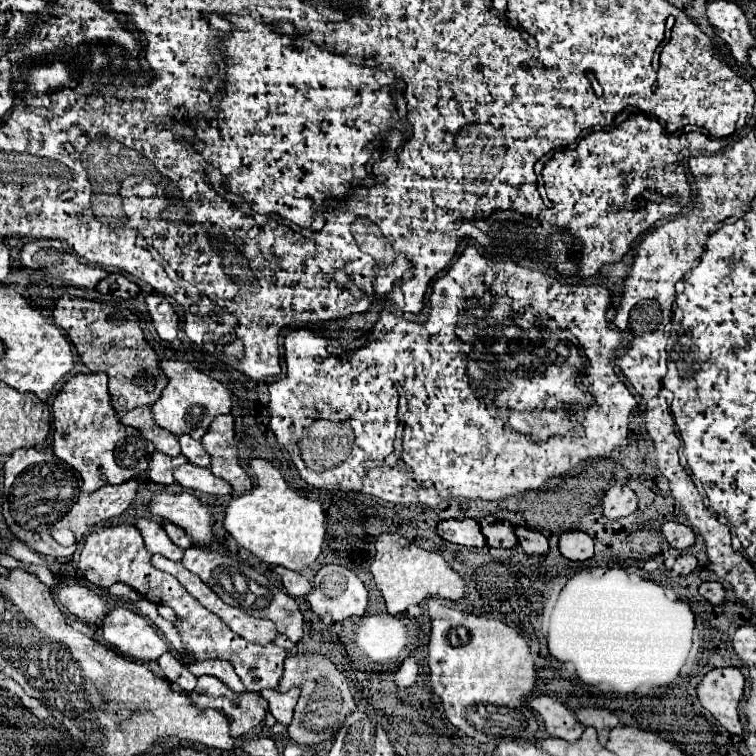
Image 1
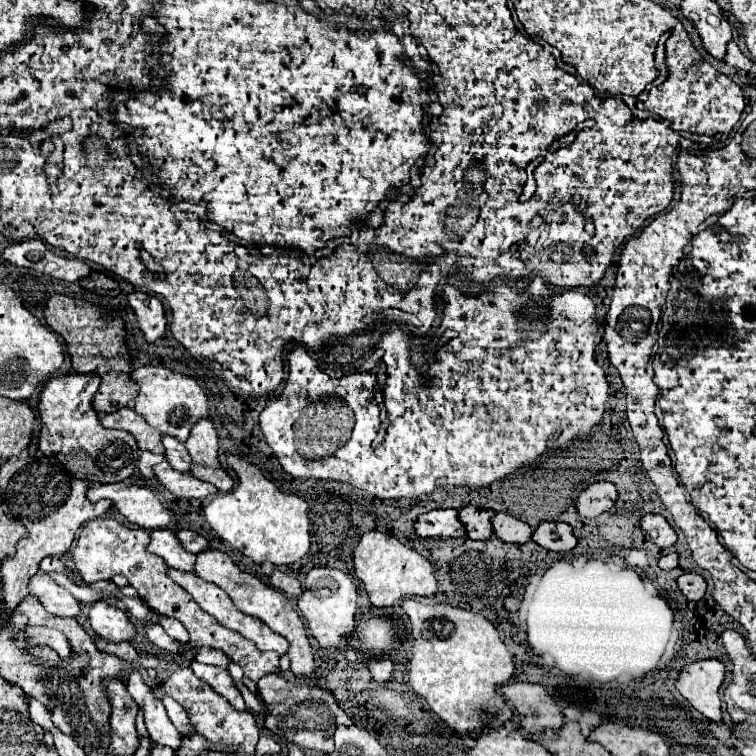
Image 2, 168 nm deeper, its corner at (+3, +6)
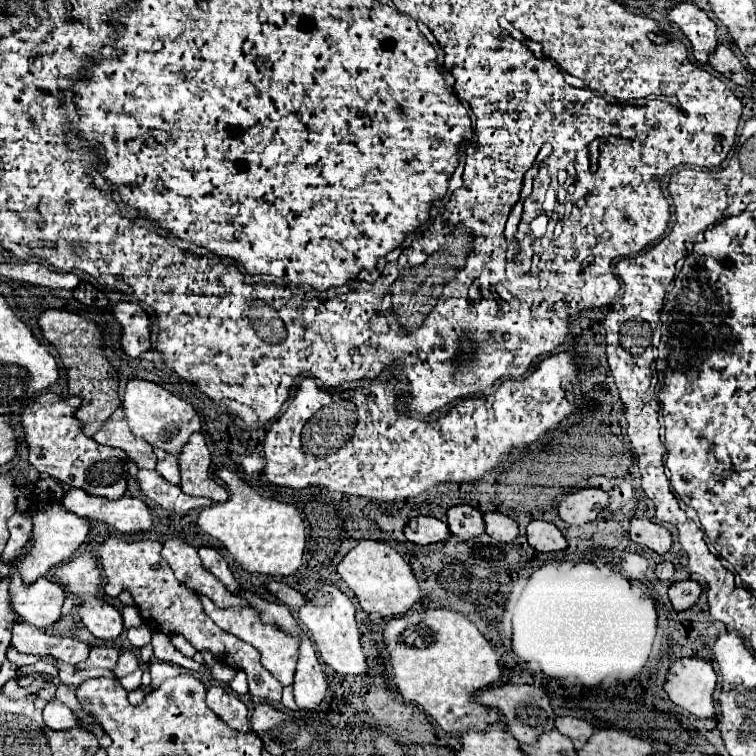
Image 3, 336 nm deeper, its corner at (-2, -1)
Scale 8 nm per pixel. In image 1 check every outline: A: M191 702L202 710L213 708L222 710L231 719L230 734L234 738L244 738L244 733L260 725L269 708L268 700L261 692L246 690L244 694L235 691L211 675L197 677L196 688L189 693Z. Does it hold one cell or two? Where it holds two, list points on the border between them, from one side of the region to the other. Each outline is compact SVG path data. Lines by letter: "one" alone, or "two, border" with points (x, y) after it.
A: one

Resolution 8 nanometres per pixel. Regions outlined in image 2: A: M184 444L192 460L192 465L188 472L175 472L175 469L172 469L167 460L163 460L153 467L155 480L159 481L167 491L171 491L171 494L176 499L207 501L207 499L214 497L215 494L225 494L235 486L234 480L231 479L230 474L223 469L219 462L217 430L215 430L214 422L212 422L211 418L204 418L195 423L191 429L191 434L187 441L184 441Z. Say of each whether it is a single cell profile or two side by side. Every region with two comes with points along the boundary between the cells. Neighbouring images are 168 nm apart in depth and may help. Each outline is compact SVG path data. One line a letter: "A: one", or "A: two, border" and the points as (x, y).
A: two, border (188, 472), (201, 480), (209, 482), (219, 492)

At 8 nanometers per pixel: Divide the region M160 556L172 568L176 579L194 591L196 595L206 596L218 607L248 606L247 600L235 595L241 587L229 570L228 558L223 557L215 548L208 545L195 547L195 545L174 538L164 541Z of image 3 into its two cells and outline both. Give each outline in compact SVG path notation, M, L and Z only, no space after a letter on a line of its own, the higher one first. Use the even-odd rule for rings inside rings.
M174 538L164 541L160 556L172 568L176 579L194 591L212 600L218 607L247 607L248 601L229 592L224 583L202 567L197 547Z
M208 545L197 547L197 552L200 561L202 561L202 567L211 572L216 578L219 578L229 592L236 593L237 590L241 589L229 570L226 556L223 557L215 548Z

